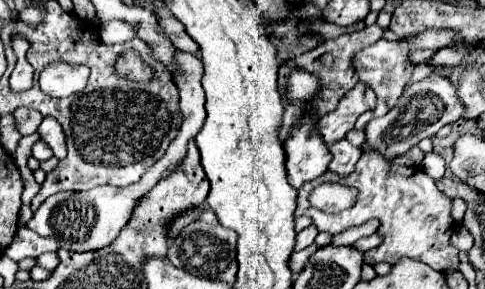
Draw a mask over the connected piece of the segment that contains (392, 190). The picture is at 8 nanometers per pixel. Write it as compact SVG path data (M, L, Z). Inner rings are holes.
M368 151L358 159L354 173L342 181L346 187L358 189L358 197L352 207L344 209L342 213L326 215L312 205L296 205L296 215L312 217L316 229L328 231L330 235L336 235L354 225L362 225L368 219L378 219L378 235L384 237L384 243L366 253L366 263L370 265L378 261L394 265L402 257L410 257L424 261L440 273L458 269L458 249L450 243L450 235L454 233L454 219L450 217L452 201L438 191L436 183L420 167L388 163L378 153Z

